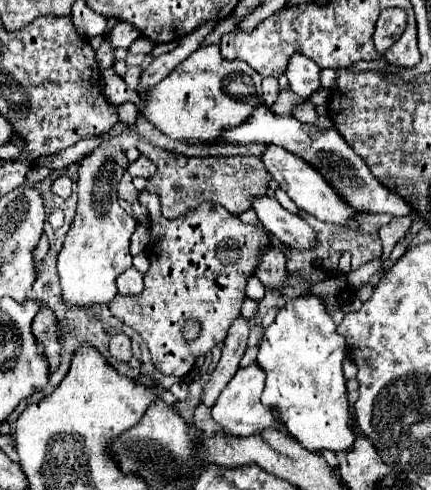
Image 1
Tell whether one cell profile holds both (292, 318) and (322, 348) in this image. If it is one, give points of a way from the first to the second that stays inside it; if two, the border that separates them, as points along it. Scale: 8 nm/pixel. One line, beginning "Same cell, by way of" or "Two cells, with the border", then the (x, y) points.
Same cell, by way of (311, 357), (324, 351)

